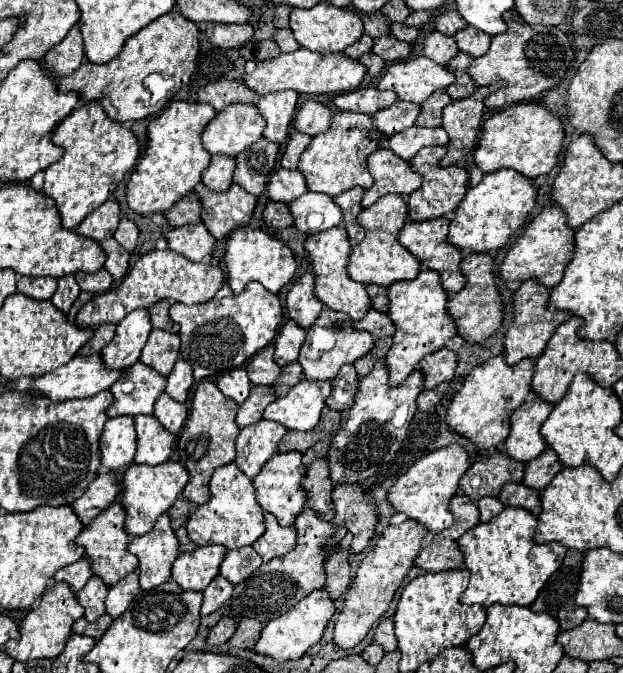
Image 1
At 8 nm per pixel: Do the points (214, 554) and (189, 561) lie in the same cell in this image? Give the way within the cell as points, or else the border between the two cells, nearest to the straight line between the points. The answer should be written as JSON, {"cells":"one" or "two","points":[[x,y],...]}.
{"cells":"one","points":[[202,558]]}

